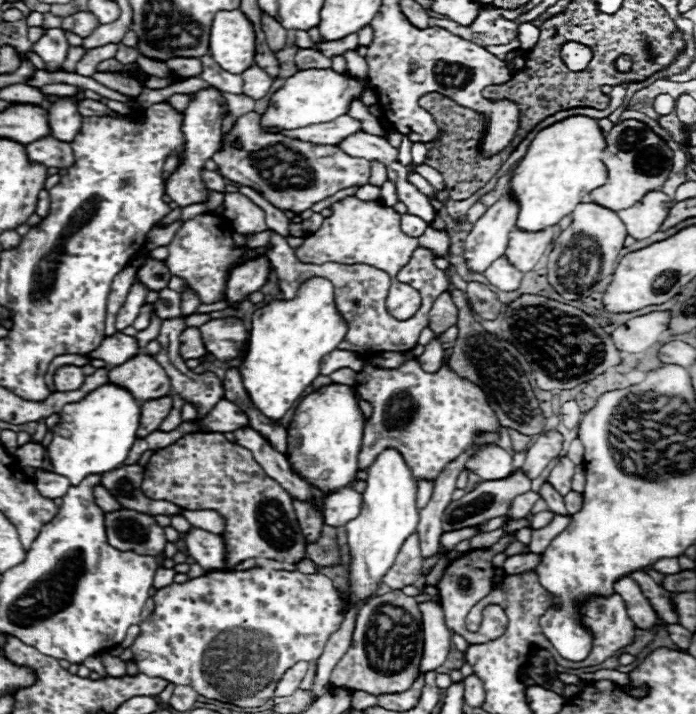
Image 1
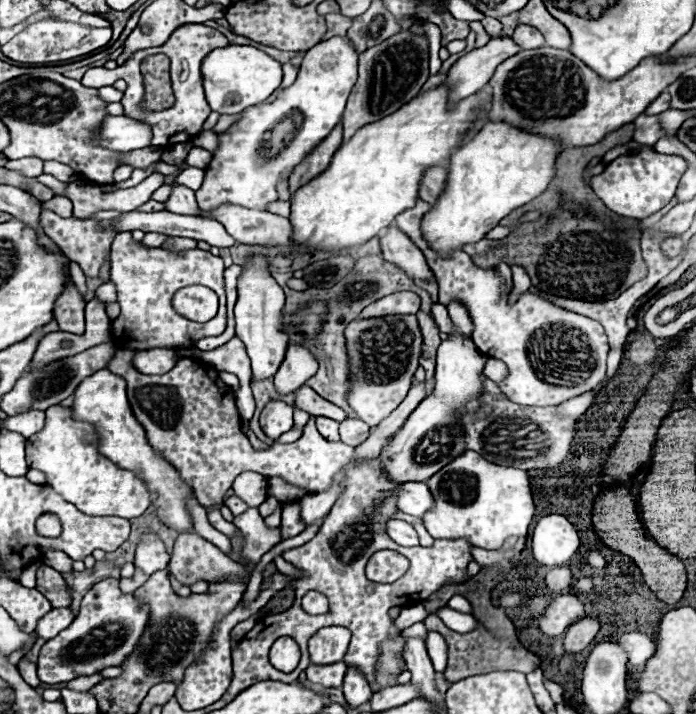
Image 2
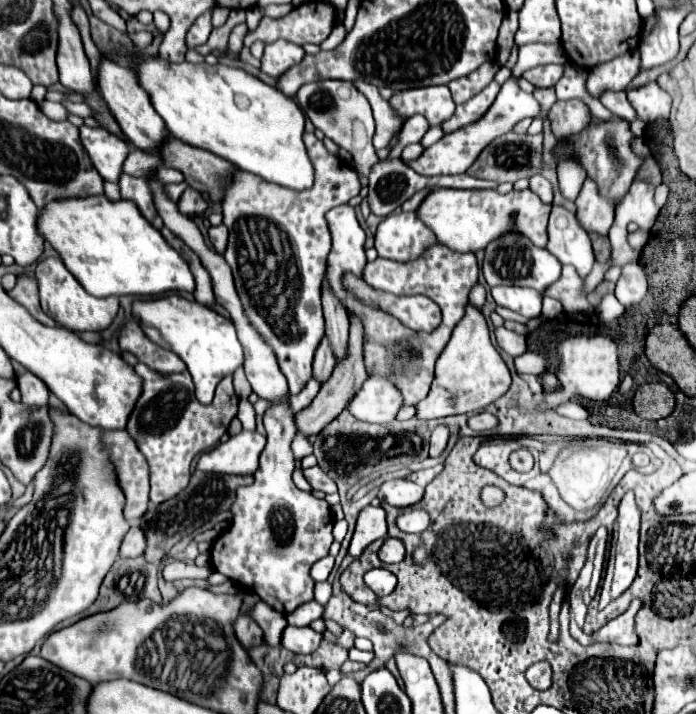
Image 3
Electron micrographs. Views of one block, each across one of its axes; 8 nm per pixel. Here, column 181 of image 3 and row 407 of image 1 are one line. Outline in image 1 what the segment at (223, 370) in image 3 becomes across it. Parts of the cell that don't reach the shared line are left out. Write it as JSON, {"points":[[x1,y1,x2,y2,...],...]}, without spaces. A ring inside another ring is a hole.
{"points":[[330,384,304,396,288,424,288,460,294,472,326,496,350,486,358,474,364,422,354,392,344,384]]}

